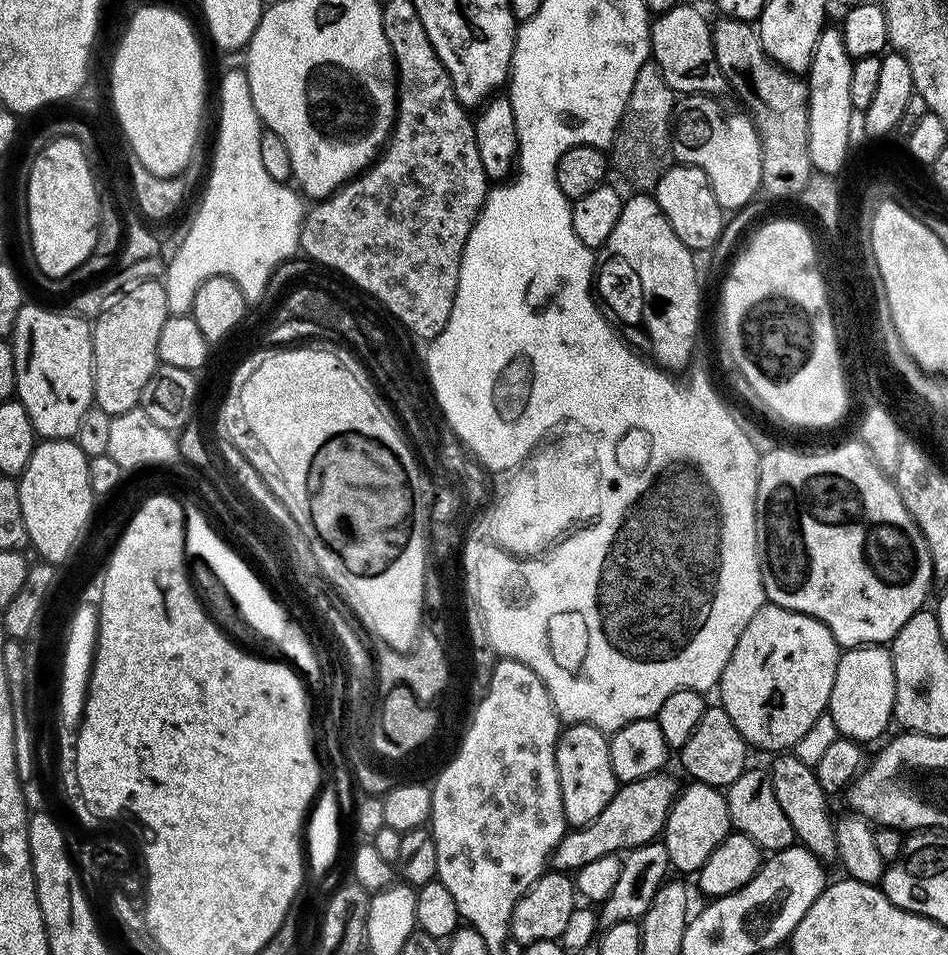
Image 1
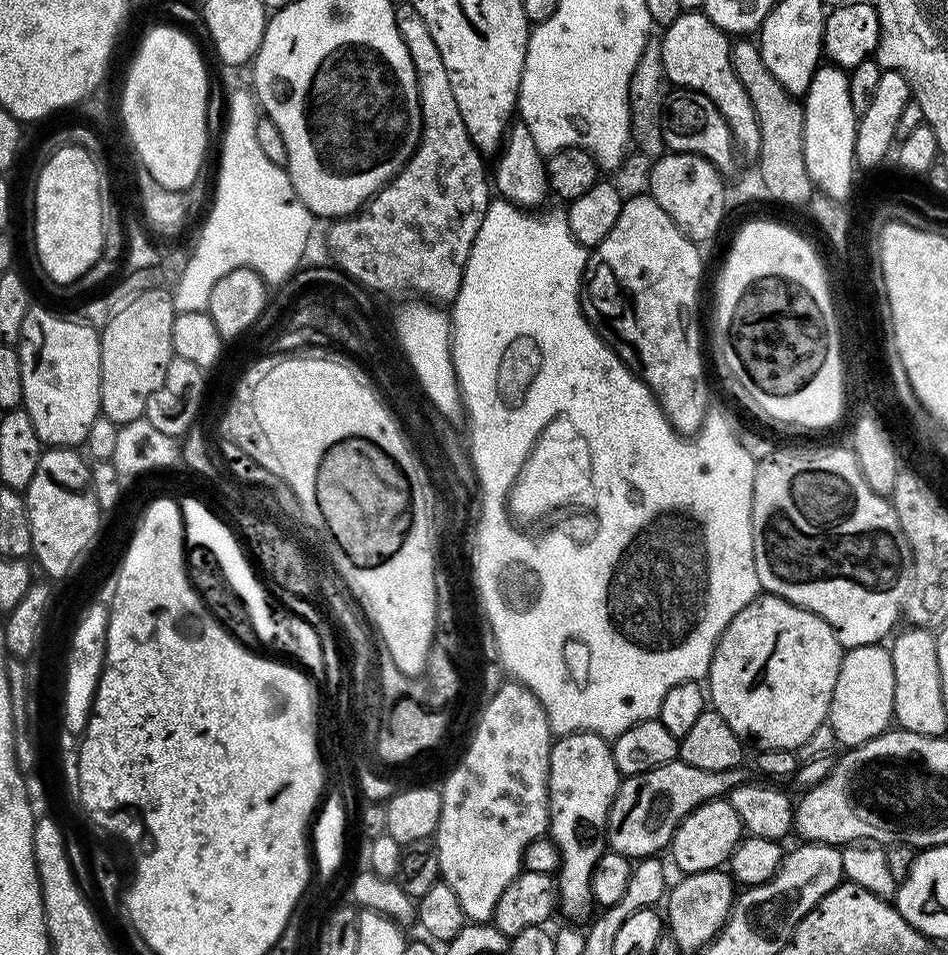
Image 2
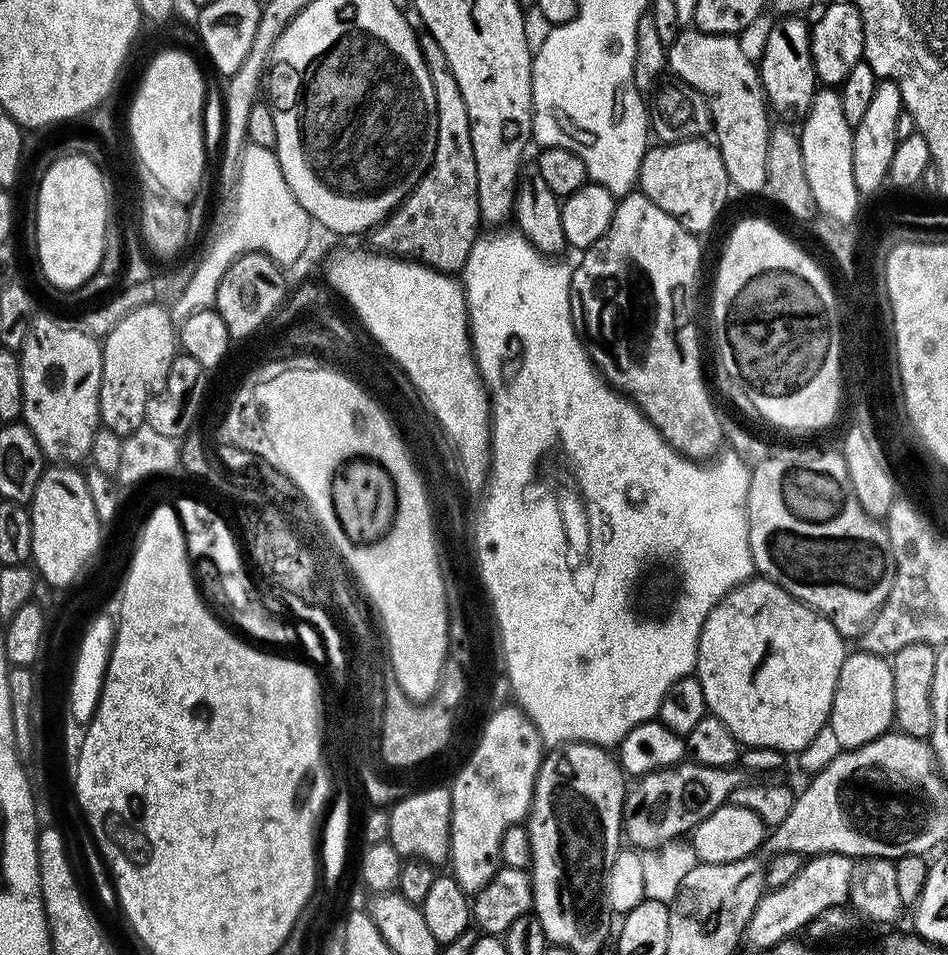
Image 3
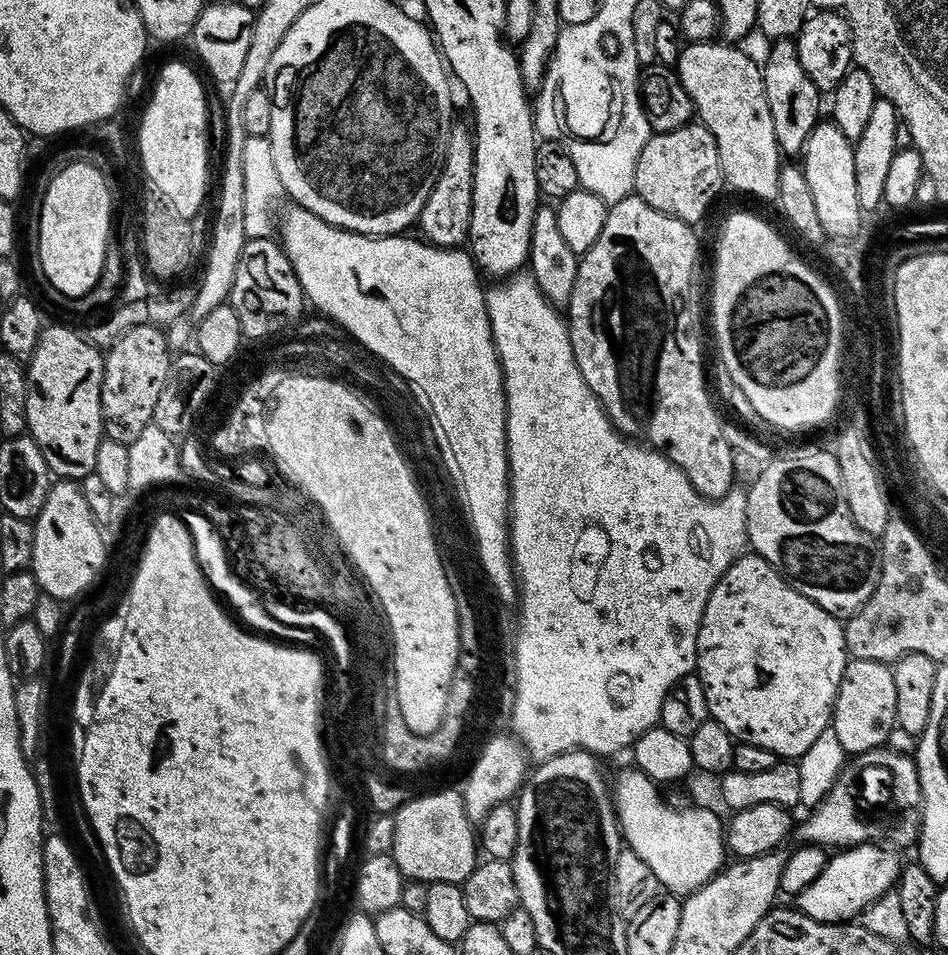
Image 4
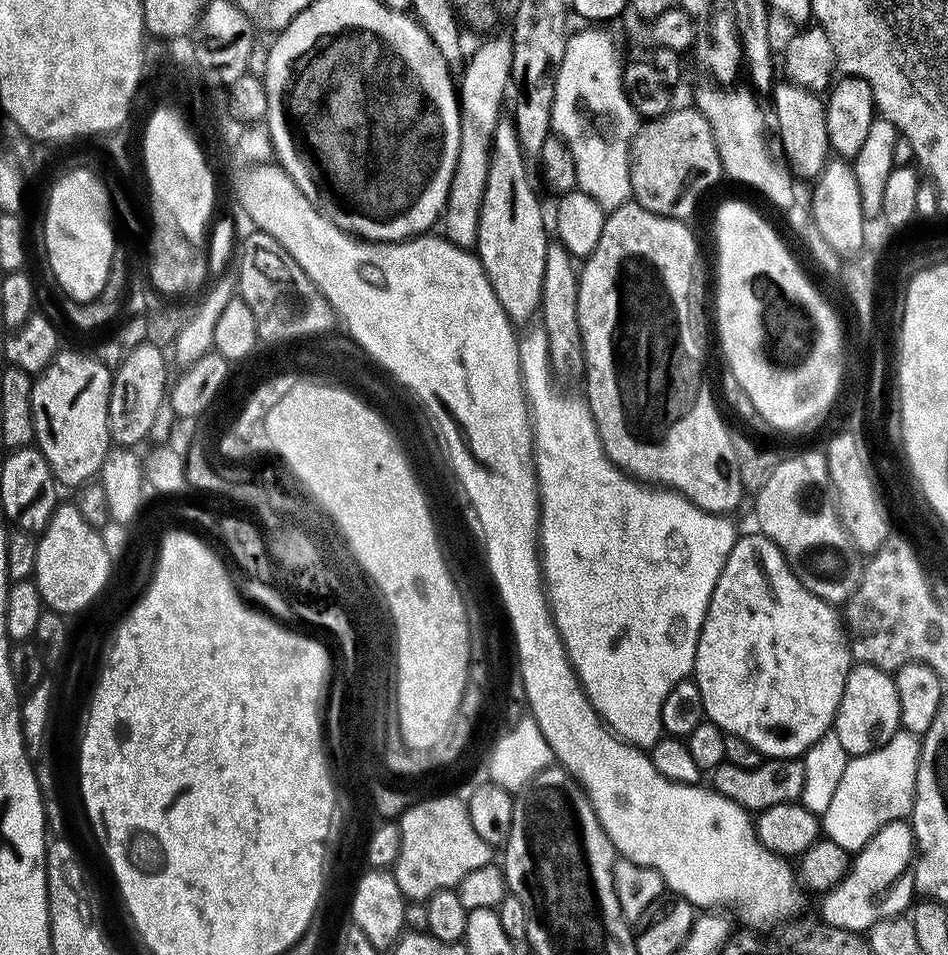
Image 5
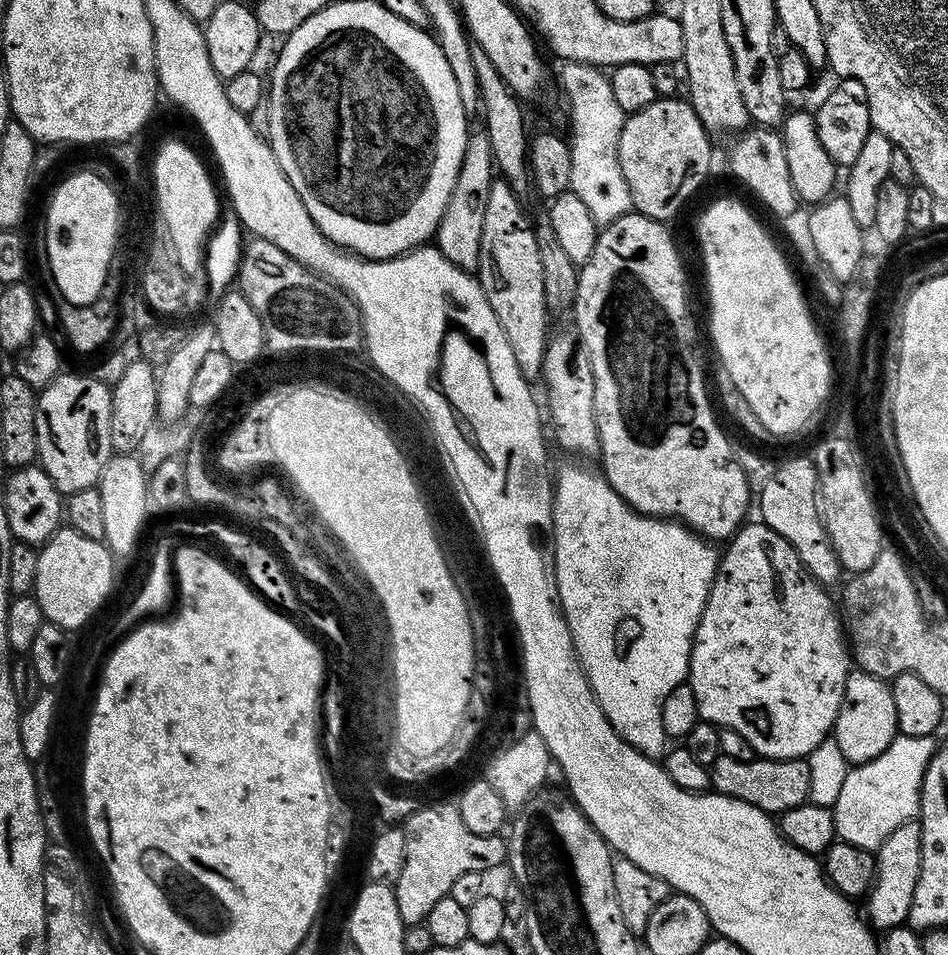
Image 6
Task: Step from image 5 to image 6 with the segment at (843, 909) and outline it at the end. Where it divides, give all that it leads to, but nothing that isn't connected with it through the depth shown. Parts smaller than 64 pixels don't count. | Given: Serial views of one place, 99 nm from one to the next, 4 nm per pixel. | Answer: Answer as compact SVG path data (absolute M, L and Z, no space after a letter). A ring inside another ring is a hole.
M919 819L907 820L882 842L875 853L876 879L872 881L872 891L866 897L868 903L867 919L876 930L901 927L906 920L906 902L914 894L918 882L918 870L922 858L922 838L920 837Z

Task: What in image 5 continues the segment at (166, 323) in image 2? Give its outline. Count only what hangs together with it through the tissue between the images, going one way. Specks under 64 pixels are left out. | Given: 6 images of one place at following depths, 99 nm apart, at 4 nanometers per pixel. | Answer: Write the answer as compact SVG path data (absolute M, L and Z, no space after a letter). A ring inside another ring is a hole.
M147 342L128 350L126 358L112 372L110 402L108 403L108 438L113 445L132 448L148 440L150 426L158 406L166 401L170 375L164 365L165 353Z

